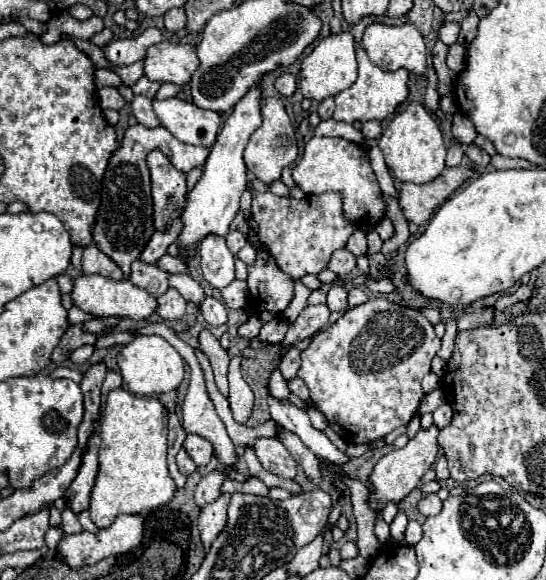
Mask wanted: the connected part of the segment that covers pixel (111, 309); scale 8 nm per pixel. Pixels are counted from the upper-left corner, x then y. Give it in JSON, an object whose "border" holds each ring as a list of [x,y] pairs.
{"border":[[[80,275],[74,279],[74,289],[70,293],[72,297],[72,303],[74,307],[82,309],[84,313],[88,315],[94,315],[94,317],[130,317],[130,319],[148,319],[154,311],[156,311],[156,299],[132,285],[128,279],[122,279],[122,281],[114,281],[114,279],[108,279],[108,277],[100,277],[100,275]]]}

